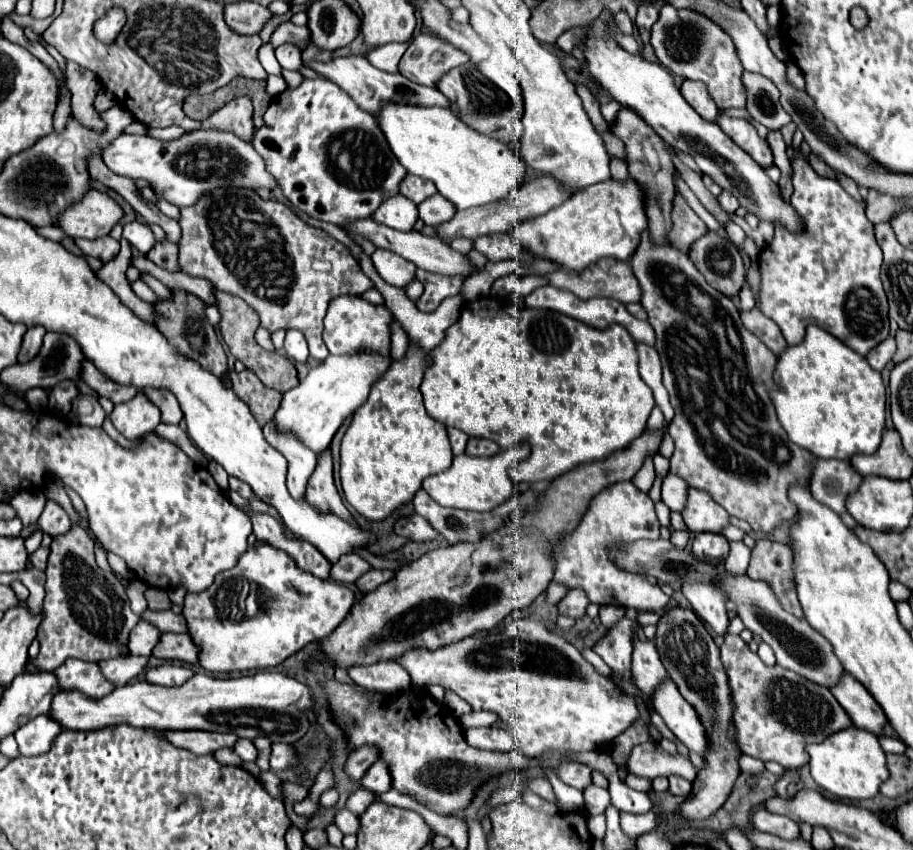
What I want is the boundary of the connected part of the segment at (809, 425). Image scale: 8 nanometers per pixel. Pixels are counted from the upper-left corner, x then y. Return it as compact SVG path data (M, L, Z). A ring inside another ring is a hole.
M809 325L803 343L787 347L775 367L777 389L771 391L779 421L789 439L819 459L849 459L855 453L875 453L885 429L885 385L865 357L843 345L831 333Z

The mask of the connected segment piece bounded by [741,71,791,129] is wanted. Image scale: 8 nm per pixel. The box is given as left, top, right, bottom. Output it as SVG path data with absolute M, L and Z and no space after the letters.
M745 71L741 81L747 91L747 111L755 121L765 125L767 129L781 129L791 121L787 111L781 107L781 93L771 79Z

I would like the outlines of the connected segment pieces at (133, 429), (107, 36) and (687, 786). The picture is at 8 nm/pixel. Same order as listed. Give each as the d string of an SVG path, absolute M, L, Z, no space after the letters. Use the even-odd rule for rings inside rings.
M141 391L131 401L115 405L115 409L109 417L111 417L115 429L131 441L153 431L161 421L159 409Z
M109 9L109 13L105 13L95 23L95 35L99 35L99 39L103 43L111 43L119 35L119 29L123 27L123 21L125 21L123 9Z
M671 775L669 777L669 791L673 795L687 795L691 791L691 781L679 777L679 775Z

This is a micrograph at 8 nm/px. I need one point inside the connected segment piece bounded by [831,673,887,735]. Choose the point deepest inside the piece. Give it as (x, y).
(865, 713)

